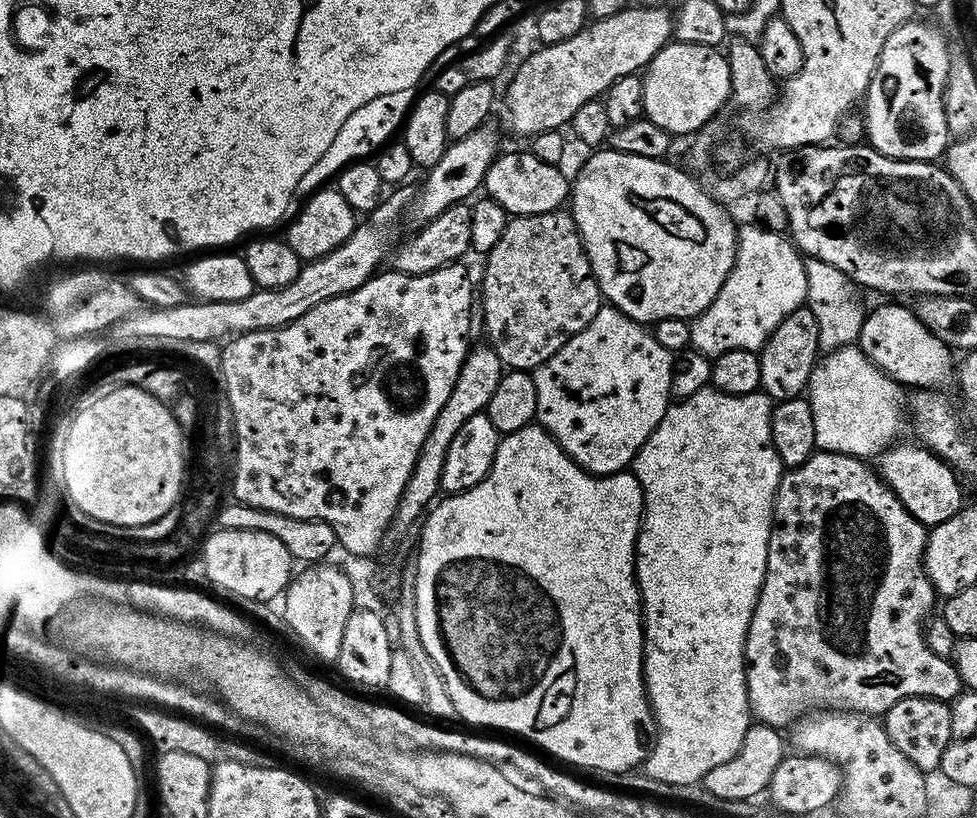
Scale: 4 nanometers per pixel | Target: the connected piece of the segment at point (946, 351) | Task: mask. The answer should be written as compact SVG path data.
M884 304L867 313L858 342L862 351L901 385L918 384L924 390L944 390L951 380L953 383L957 379L958 360L952 357L952 348L943 338L928 328L913 309L911 312L900 304Z

